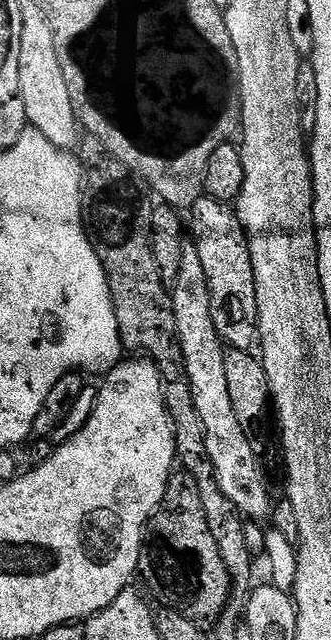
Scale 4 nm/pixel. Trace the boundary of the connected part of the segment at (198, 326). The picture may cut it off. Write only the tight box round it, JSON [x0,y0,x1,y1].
[171,242,271,521]

